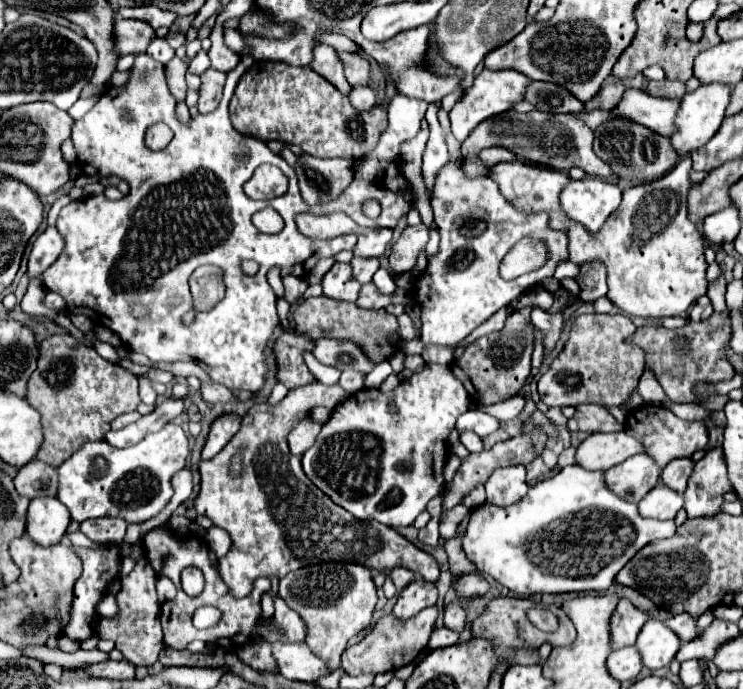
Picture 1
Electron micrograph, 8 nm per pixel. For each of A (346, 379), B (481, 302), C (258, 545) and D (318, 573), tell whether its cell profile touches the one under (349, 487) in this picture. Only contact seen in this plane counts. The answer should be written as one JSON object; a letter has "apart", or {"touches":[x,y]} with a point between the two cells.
{"A":{"touches":[356,391]},"B":{"touches":[438,363]},"C":{"touches":[337,503]},"D":"apart"}

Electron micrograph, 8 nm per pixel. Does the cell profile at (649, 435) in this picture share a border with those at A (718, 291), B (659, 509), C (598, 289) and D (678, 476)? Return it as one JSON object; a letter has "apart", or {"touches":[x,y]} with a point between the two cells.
{"A":"apart","B":"apart","C":"apart","D":{"touches":[675,459]}}

